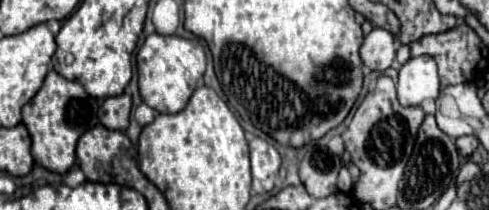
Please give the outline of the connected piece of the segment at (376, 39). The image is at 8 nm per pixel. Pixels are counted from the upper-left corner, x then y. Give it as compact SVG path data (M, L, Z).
M373 28L371 34L365 36L365 42L361 46L361 58L363 64L371 70L387 70L395 60L395 38L391 32L383 28Z

